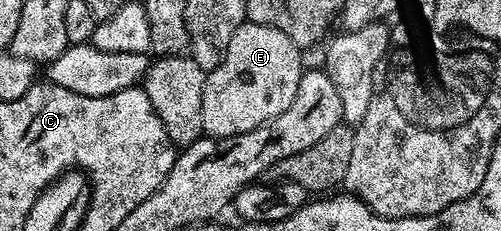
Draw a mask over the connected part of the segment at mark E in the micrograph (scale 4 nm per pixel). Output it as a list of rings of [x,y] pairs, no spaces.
[[[245,20],[230,35],[230,41],[224,52],[224,58],[204,78],[202,91],[202,127],[209,137],[233,137],[246,131],[254,131],[267,121],[273,121],[290,103],[294,103],[294,95],[298,95],[298,83],[302,66],[300,66],[301,46],[294,44],[290,35],[278,31],[278,27],[270,27],[262,23]]]

